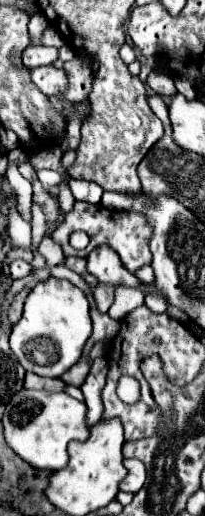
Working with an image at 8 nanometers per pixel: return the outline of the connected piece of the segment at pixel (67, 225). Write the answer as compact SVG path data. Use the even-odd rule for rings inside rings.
M76 203L74 209L70 213L66 213L66 219L64 223L52 233L54 241L62 245L64 249L64 255L76 255L76 257L88 257L90 251L96 249L96 245L108 245L112 247L118 255L120 255L120 261L122 265L128 269L128 271L138 271L142 265L148 265L150 263L150 249L146 245L146 241L150 239L150 225L146 225L146 219L144 217L138 217L138 213L126 213L126 211L110 211L106 209L104 205L90 205L90 203ZM74 231L86 231L88 237L90 237L90 243L86 249L78 251L74 249L68 239Z

